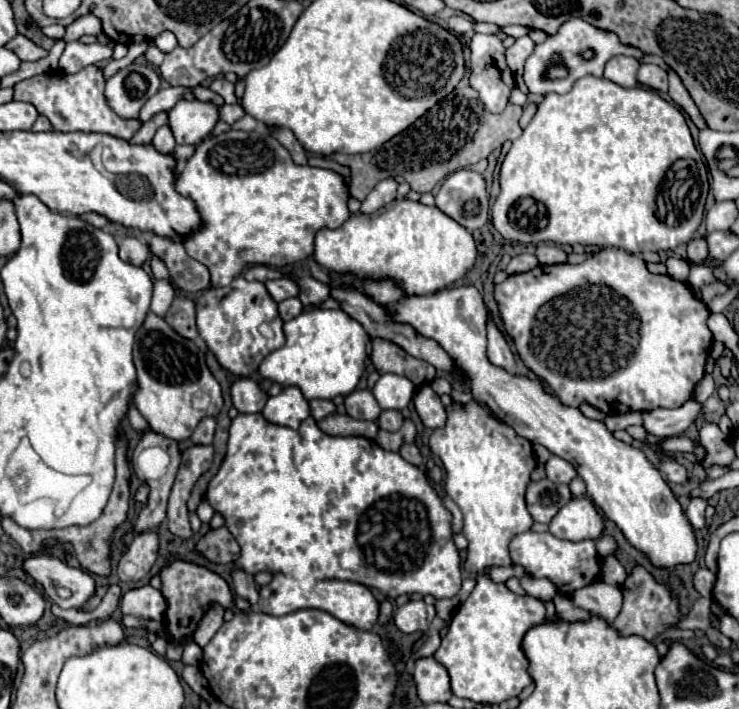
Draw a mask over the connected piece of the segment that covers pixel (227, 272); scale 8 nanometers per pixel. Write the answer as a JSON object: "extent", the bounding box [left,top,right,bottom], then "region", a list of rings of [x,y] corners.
{"extent":[176,128,350,286],"region":[[[256,128],[252,132],[242,132],[242,130],[228,130],[220,136],[214,136],[214,138],[208,138],[204,140],[202,144],[198,144],[196,152],[192,158],[188,158],[188,164],[186,168],[182,170],[182,174],[178,176],[176,180],[176,192],[180,192],[182,196],[188,196],[196,202],[198,210],[200,210],[200,216],[202,216],[202,228],[192,234],[190,238],[184,240],[184,248],[186,252],[196,258],[198,262],[202,262],[210,274],[212,274],[212,284],[214,286],[228,286],[240,272],[246,264],[270,264],[270,266],[286,266],[286,264],[294,264],[294,262],[300,262],[304,258],[308,258],[312,252],[314,252],[314,236],[320,228],[340,228],[348,218],[350,218],[350,212],[348,212],[348,200],[350,200],[350,192],[348,192],[348,186],[346,186],[346,180],[342,174],[338,174],[336,170],[328,170],[328,168],[314,168],[314,166],[300,166],[292,160],[290,152],[274,138],[270,136],[264,128]]]}

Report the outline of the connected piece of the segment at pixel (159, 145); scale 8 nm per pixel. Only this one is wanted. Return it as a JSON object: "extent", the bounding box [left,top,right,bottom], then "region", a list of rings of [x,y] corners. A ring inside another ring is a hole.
{"extent":[152,126,176,154],"region":[[[160,126],[160,128],[156,130],[156,136],[154,136],[152,144],[154,144],[156,150],[160,150],[160,152],[164,152],[164,154],[166,154],[166,152],[172,152],[174,146],[176,146],[176,142],[174,142],[174,136],[172,136],[170,126]]]}

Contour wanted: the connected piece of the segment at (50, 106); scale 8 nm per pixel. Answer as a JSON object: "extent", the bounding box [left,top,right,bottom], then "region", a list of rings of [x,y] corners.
{"extent":[14,66,140,140],"region":[[[86,66],[76,74],[44,72],[22,80],[14,86],[14,100],[30,102],[38,114],[46,116],[52,128],[58,132],[106,132],[116,138],[130,140],[132,134],[140,128],[138,120],[124,120],[110,108],[104,94],[104,76],[98,66]]]}

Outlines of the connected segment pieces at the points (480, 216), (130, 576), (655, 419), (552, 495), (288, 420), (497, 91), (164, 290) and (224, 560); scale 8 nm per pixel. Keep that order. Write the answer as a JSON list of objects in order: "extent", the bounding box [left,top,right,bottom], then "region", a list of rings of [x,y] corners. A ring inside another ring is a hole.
[{"extent":[436,170,488,230],"region":[[[474,170],[452,172],[436,194],[436,206],[468,230],[482,228],[488,222],[486,180]]]},{"extent":[118,530,158,582],"region":[[[148,530],[136,534],[134,542],[118,562],[118,576],[122,582],[138,582],[148,576],[158,556],[158,532]]]},{"extent":[642,400,702,438],"region":[[[688,400],[678,408],[658,408],[644,412],[642,416],[648,434],[654,434],[656,438],[672,438],[684,434],[684,430],[688,430],[688,426],[702,416],[702,404],[696,400]]]},{"extent":[526,478,572,524],"region":[[[548,478],[530,482],[526,492],[526,506],[528,512],[536,522],[548,524],[562,506],[566,506],[572,500],[568,484],[556,484]]]},{"extent":[262,386,310,430],"region":[[[288,386],[278,396],[268,398],[262,414],[272,424],[280,424],[296,430],[300,422],[310,416],[310,406],[308,400],[302,396],[300,388]]]},{"extent":[470,34,514,112],"region":[[[474,34],[470,48],[470,84],[478,90],[480,100],[490,112],[502,112],[508,104],[508,94],[514,88],[514,76],[508,72],[504,60],[504,46],[496,36]]]},{"extent":[150,280,174,316],"region":[[[154,280],[154,294],[152,294],[152,302],[150,302],[150,310],[158,316],[164,316],[166,310],[172,304],[174,298],[174,288],[170,284],[170,280]]]},{"extent":[196,526,240,564],"region":[[[226,526],[208,530],[196,544],[196,550],[202,552],[214,564],[232,564],[240,556],[240,546]]]}]

